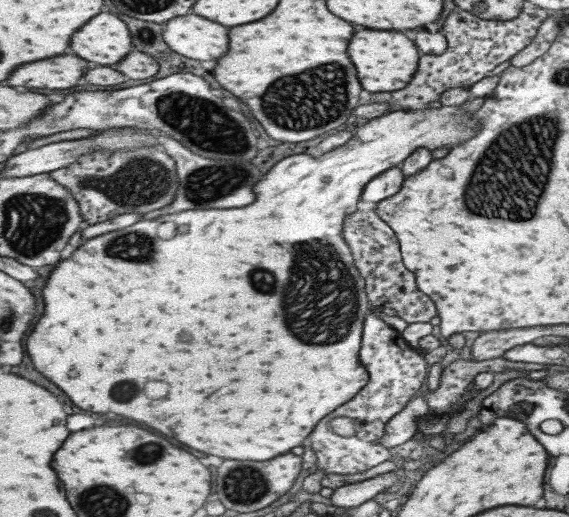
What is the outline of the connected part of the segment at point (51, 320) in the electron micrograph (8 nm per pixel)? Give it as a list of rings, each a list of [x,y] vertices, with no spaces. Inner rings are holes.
[[[461,105],[391,111],[372,118],[358,127],[352,140],[334,151],[320,155],[292,155],[280,161],[266,175],[266,179],[256,183],[254,189],[258,201],[254,201],[252,205],[235,209],[190,209],[149,220],[134,220],[134,223],[126,229],[112,231],[94,239],[82,240],[84,245],[77,247],[78,251],[70,259],[62,261],[54,269],[50,281],[44,287],[46,313],[40,319],[40,323],[34,327],[26,343],[36,369],[42,371],[64,393],[68,393],[70,399],[82,409],[92,413],[116,413],[134,419],[208,455],[218,455],[222,459],[238,459],[238,461],[270,461],[278,455],[290,453],[294,447],[302,445],[308,439],[308,435],[316,429],[316,425],[326,415],[330,415],[332,411],[354,399],[371,380],[370,372],[360,357],[360,351],[363,349],[364,319],[370,314],[372,305],[367,295],[367,281],[355,264],[351,246],[343,235],[348,216],[358,211],[358,203],[363,197],[364,189],[376,176],[400,166],[416,149],[426,148],[430,151],[442,147],[452,149],[476,137],[482,129],[482,122],[475,119],[474,115],[474,112],[468,112]],[[164,223],[174,225],[172,237],[160,235]],[[182,335],[188,335],[190,341],[184,343]],[[152,381],[166,381],[172,387],[170,393],[162,399],[152,399],[146,391],[146,385]]]

